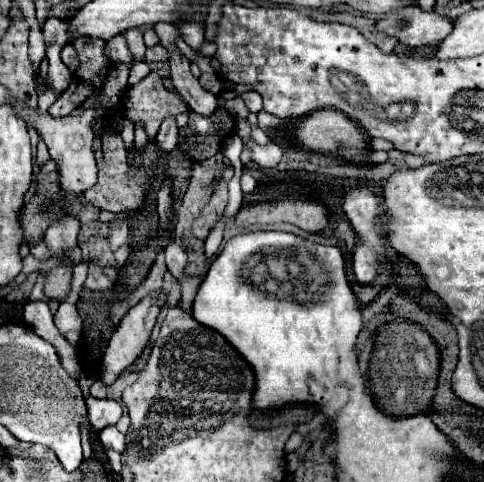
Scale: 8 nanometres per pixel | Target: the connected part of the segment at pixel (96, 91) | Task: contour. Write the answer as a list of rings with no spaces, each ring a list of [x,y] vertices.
[[[77,37],[77,39],[73,39],[71,45],[75,47],[77,57],[79,57],[79,67],[75,69],[75,77],[81,79],[81,81],[85,81],[85,83],[89,83],[93,87],[93,95],[87,97],[79,107],[75,107],[71,115],[83,113],[89,107],[103,109],[99,105],[99,95],[103,91],[107,73],[113,67],[111,61],[103,55],[105,43],[99,41],[99,39],[91,39],[91,37]]]

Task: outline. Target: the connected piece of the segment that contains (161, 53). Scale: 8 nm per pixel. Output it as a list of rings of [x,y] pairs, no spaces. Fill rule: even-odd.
[[[155,45],[155,47],[149,47],[145,51],[145,61],[149,63],[155,63],[155,61],[167,61],[167,49],[161,49],[161,45]]]

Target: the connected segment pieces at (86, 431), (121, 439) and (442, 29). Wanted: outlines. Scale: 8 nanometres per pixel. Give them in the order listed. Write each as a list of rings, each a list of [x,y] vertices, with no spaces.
[[[85,417],[85,423],[81,425],[81,443],[83,450],[83,461],[89,460],[92,457],[90,435],[91,435],[91,425],[89,425],[89,419]]]
[[[105,427],[101,433],[99,433],[99,441],[107,447],[107,449],[113,449],[117,453],[123,453],[125,451],[125,435],[115,427]]]
[[[407,7],[387,13],[377,21],[377,29],[409,47],[423,47],[443,41],[453,31],[453,19],[435,11],[425,13],[419,7]]]

